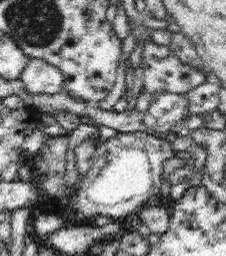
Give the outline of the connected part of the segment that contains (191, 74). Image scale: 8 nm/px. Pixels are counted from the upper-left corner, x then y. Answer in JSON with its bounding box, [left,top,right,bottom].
[141,42,206,93]

